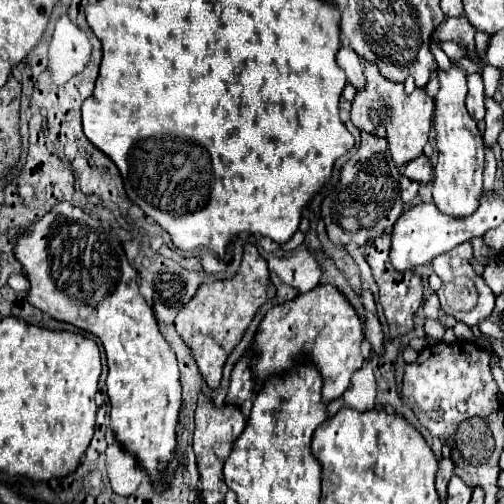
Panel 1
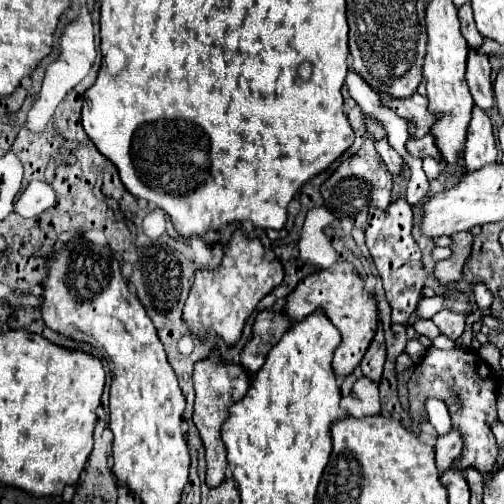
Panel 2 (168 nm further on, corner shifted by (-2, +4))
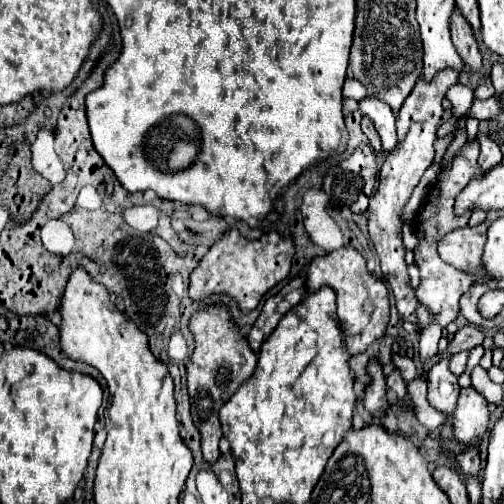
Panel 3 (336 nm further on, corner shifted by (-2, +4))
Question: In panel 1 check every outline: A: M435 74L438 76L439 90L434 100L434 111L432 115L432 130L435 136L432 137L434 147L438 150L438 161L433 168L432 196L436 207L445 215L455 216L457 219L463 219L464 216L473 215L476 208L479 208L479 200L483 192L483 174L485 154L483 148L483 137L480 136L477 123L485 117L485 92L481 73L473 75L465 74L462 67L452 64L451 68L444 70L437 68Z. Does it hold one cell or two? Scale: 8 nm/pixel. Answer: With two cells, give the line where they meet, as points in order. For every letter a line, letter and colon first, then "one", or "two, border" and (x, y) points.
A: two, border (467, 75), (467, 93), (464, 104), (469, 115), (476, 123)

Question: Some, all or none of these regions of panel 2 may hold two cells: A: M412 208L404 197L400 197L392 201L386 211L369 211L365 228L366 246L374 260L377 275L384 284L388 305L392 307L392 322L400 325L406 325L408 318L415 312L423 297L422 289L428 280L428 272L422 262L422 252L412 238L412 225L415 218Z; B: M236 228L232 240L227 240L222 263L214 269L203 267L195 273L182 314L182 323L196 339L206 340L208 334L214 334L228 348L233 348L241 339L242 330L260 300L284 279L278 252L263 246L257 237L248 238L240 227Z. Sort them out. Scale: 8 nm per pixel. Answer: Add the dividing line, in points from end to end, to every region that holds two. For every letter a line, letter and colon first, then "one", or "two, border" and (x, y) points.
A: one
B: one

